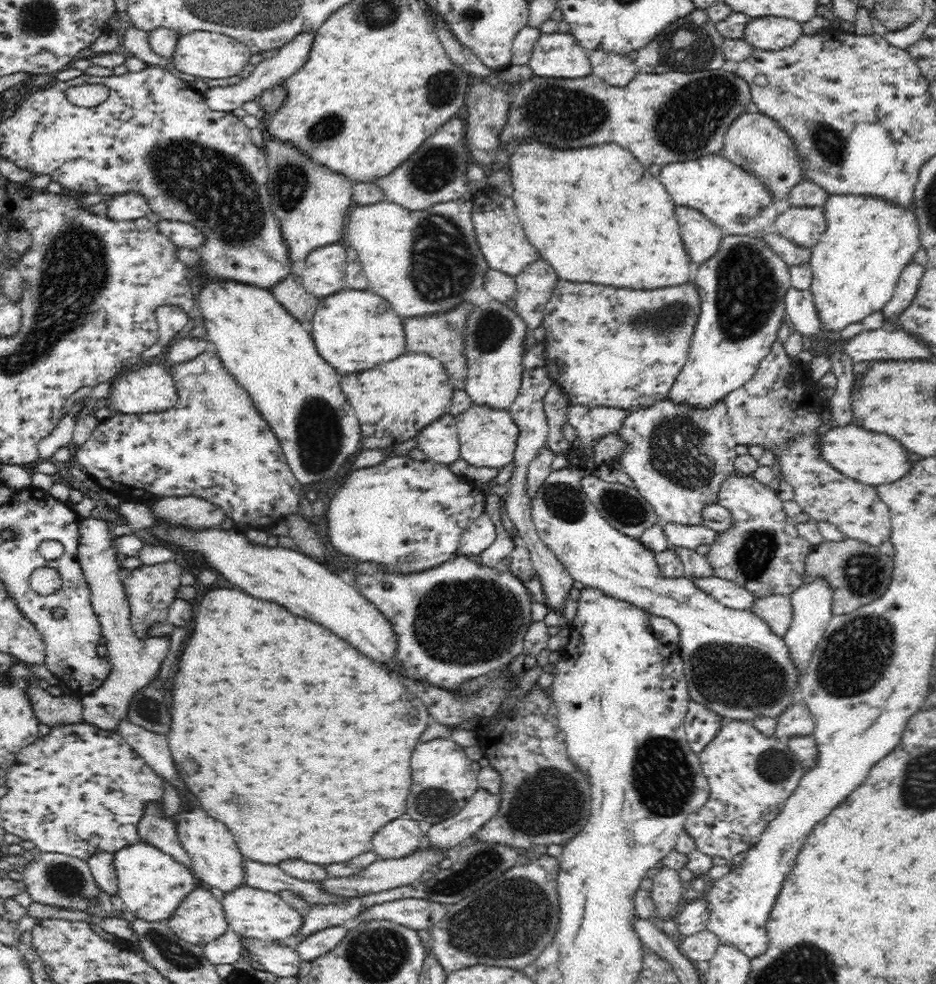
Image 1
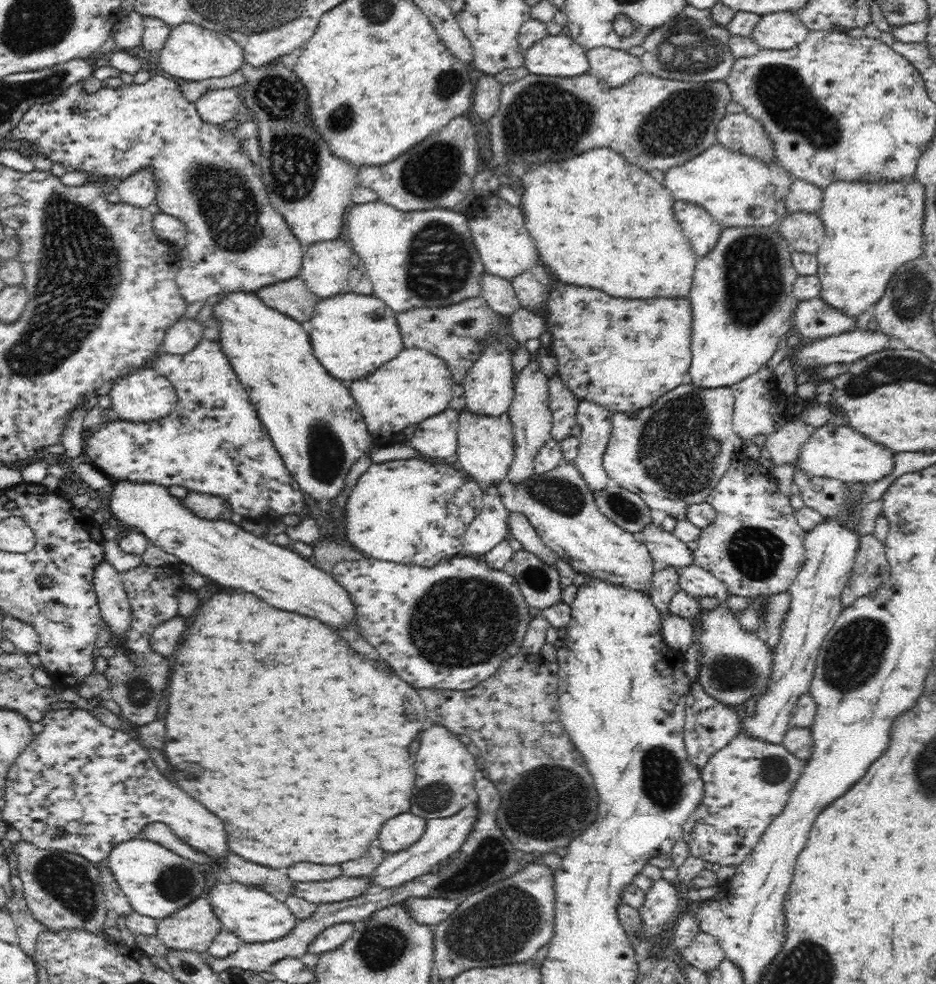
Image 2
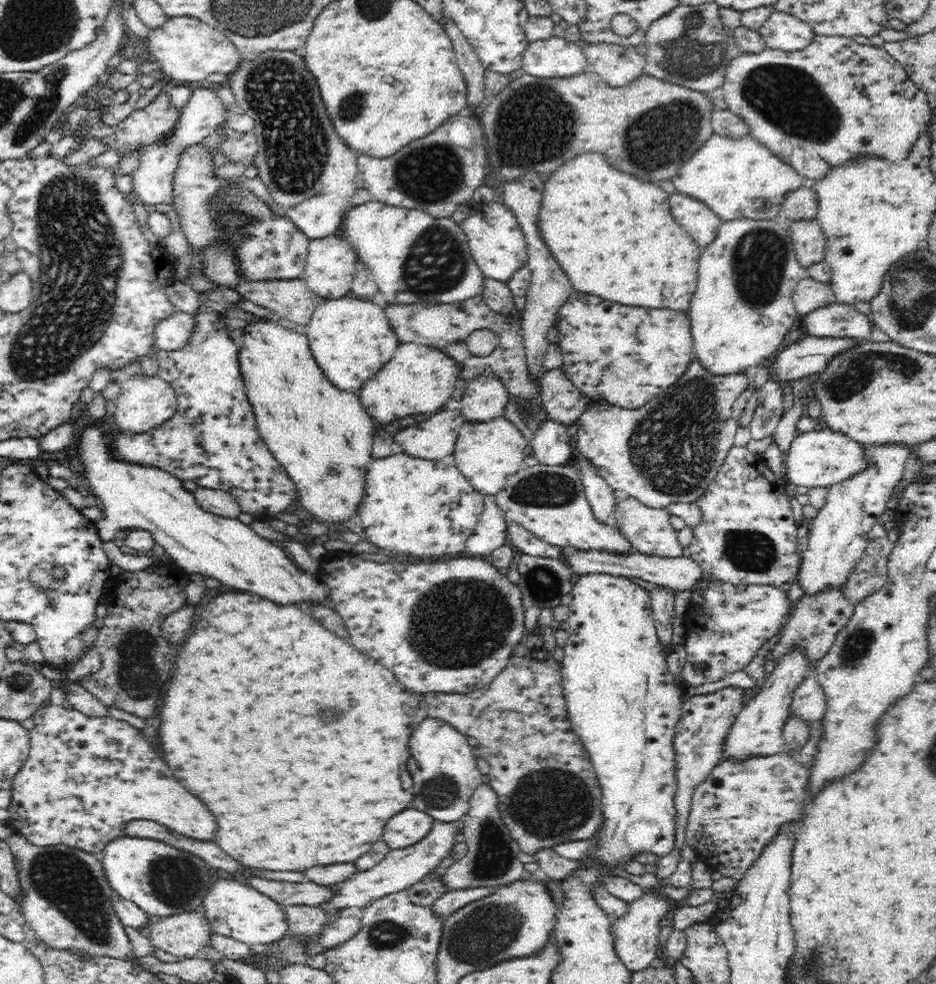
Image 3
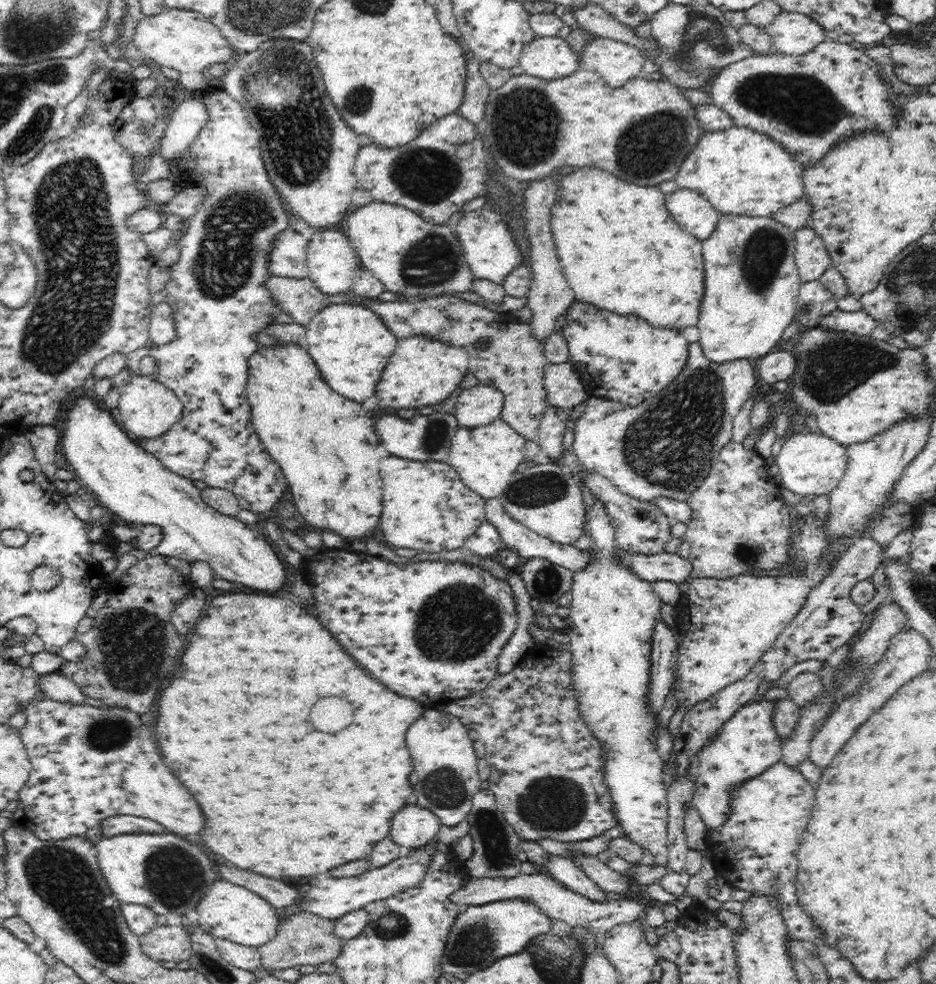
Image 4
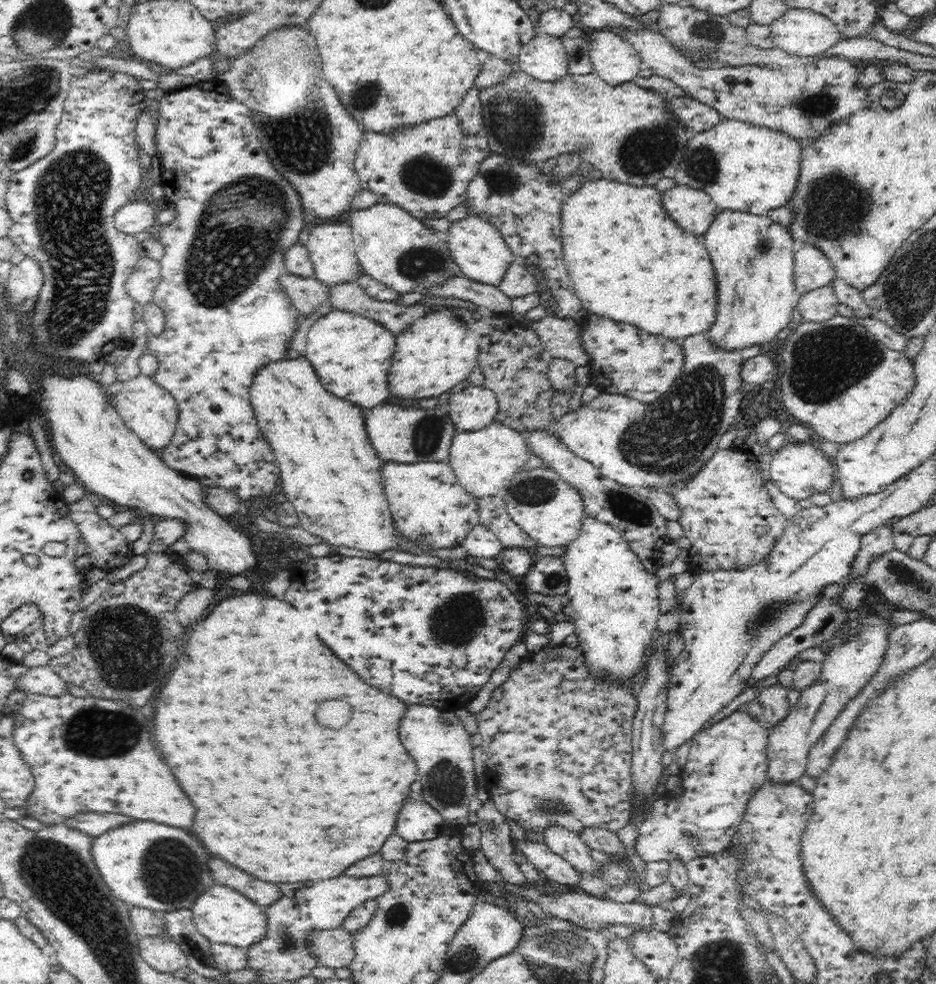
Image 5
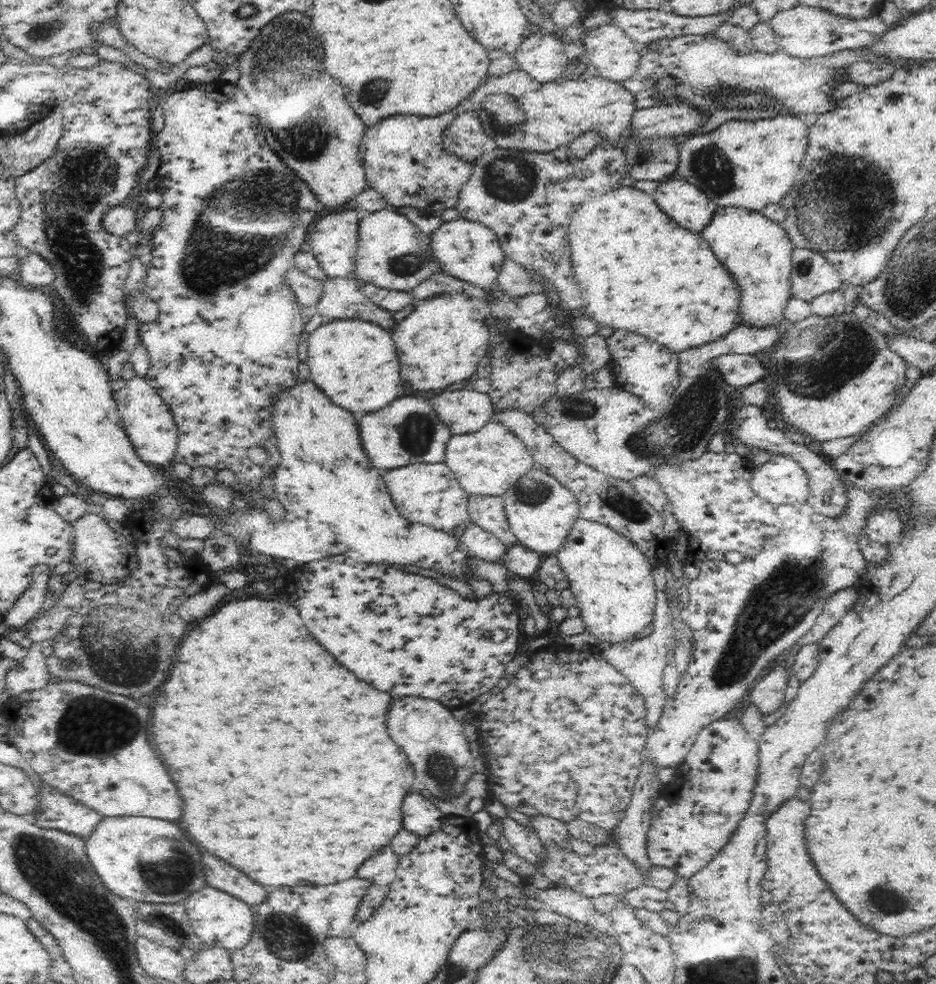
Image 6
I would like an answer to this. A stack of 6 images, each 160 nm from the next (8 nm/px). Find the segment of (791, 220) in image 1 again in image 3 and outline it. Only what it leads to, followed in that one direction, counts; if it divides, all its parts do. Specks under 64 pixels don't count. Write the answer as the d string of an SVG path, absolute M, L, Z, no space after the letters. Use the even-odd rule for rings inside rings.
M815 219L794 221L788 229L797 261L804 269L825 260L826 235Z

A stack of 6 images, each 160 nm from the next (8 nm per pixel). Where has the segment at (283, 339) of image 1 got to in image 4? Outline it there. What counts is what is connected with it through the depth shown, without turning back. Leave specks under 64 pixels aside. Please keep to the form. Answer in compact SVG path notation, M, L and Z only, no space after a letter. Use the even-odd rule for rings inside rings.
M278 346L256 352L248 360L247 400L251 406L251 422L270 456L280 464L281 472L290 482L290 494L298 512L312 528L326 528L342 538L372 536L382 516L382 484L378 464L386 450L378 450L372 414L362 404L334 394L322 380L310 354L296 346Z

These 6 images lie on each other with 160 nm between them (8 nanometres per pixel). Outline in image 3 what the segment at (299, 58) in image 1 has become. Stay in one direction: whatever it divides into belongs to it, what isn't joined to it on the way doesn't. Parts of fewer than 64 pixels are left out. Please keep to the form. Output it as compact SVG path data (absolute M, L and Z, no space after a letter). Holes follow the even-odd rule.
M192 86L190 96L179 112L176 126L168 136L159 142L146 146L140 156L139 168L132 175L132 193L138 201L146 204L169 204L174 200L174 175L178 168L180 155L183 150L194 145L200 145L210 133L216 131L216 126L226 120L226 111L216 91L210 88Z

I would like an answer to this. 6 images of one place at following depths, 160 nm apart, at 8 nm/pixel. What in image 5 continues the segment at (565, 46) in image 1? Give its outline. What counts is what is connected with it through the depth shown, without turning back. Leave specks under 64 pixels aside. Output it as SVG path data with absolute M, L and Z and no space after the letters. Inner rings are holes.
M537 34L519 52L518 64L522 71L542 82L556 82L568 74L568 56L562 37ZM562 66L562 68L550 68Z

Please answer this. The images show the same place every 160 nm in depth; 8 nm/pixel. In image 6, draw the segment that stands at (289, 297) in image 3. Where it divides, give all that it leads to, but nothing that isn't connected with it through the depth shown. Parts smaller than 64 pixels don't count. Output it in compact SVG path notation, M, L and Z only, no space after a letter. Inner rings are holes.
M292 266L290 270L286 271L286 282L293 290L299 304L310 314L312 307L320 300L323 281Z

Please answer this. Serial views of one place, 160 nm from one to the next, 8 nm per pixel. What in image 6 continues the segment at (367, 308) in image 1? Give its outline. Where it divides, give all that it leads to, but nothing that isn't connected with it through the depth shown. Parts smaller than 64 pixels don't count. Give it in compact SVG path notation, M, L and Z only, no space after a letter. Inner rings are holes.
M334 319L308 338L308 366L312 382L334 404L350 412L374 412L404 396L400 362L392 334L372 322Z

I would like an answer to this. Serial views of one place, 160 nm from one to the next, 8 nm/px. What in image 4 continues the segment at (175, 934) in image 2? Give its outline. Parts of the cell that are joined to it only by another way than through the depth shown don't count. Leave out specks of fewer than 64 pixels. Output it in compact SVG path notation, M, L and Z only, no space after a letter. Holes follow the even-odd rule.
M184 925L179 926L157 926L148 934L140 937L141 949L144 953L159 963L174 962L181 966L186 966L191 959L190 935Z

